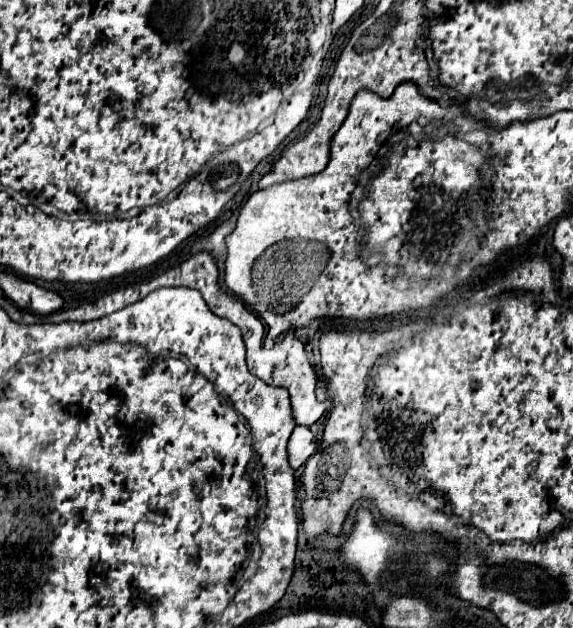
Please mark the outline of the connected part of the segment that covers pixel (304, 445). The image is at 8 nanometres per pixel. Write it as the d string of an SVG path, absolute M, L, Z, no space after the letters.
M295 427L291 439L289 439L289 465L291 469L299 469L315 451L315 437L309 427Z

